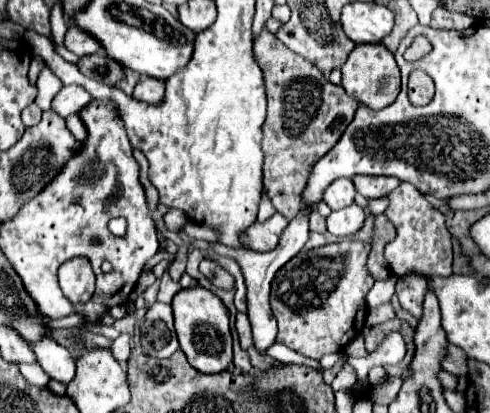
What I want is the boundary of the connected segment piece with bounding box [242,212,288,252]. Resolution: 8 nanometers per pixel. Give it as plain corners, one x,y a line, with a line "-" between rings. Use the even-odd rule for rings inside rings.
278,212
264,224
256,222
252,228
248,228
244,234
242,234
242,242
246,244
246,248
250,250
260,250
260,252
270,252
278,246
278,240
280,240
280,234
282,230
286,228
286,218
282,218

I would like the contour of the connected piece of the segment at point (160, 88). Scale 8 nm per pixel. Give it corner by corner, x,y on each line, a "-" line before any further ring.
142,76
134,88
134,98
144,100
148,104
162,104
164,100
164,80
156,80
150,76

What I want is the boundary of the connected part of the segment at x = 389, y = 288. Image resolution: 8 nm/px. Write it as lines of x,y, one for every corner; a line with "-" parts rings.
392,275
388,280
375,281
365,297
368,310
390,301
395,293
396,282
399,279
399,276

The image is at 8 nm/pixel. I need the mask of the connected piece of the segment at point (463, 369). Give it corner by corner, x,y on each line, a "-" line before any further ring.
448,346
448,356
442,362
442,368
448,370
454,376
466,376
468,374
468,356
458,350
458,346

